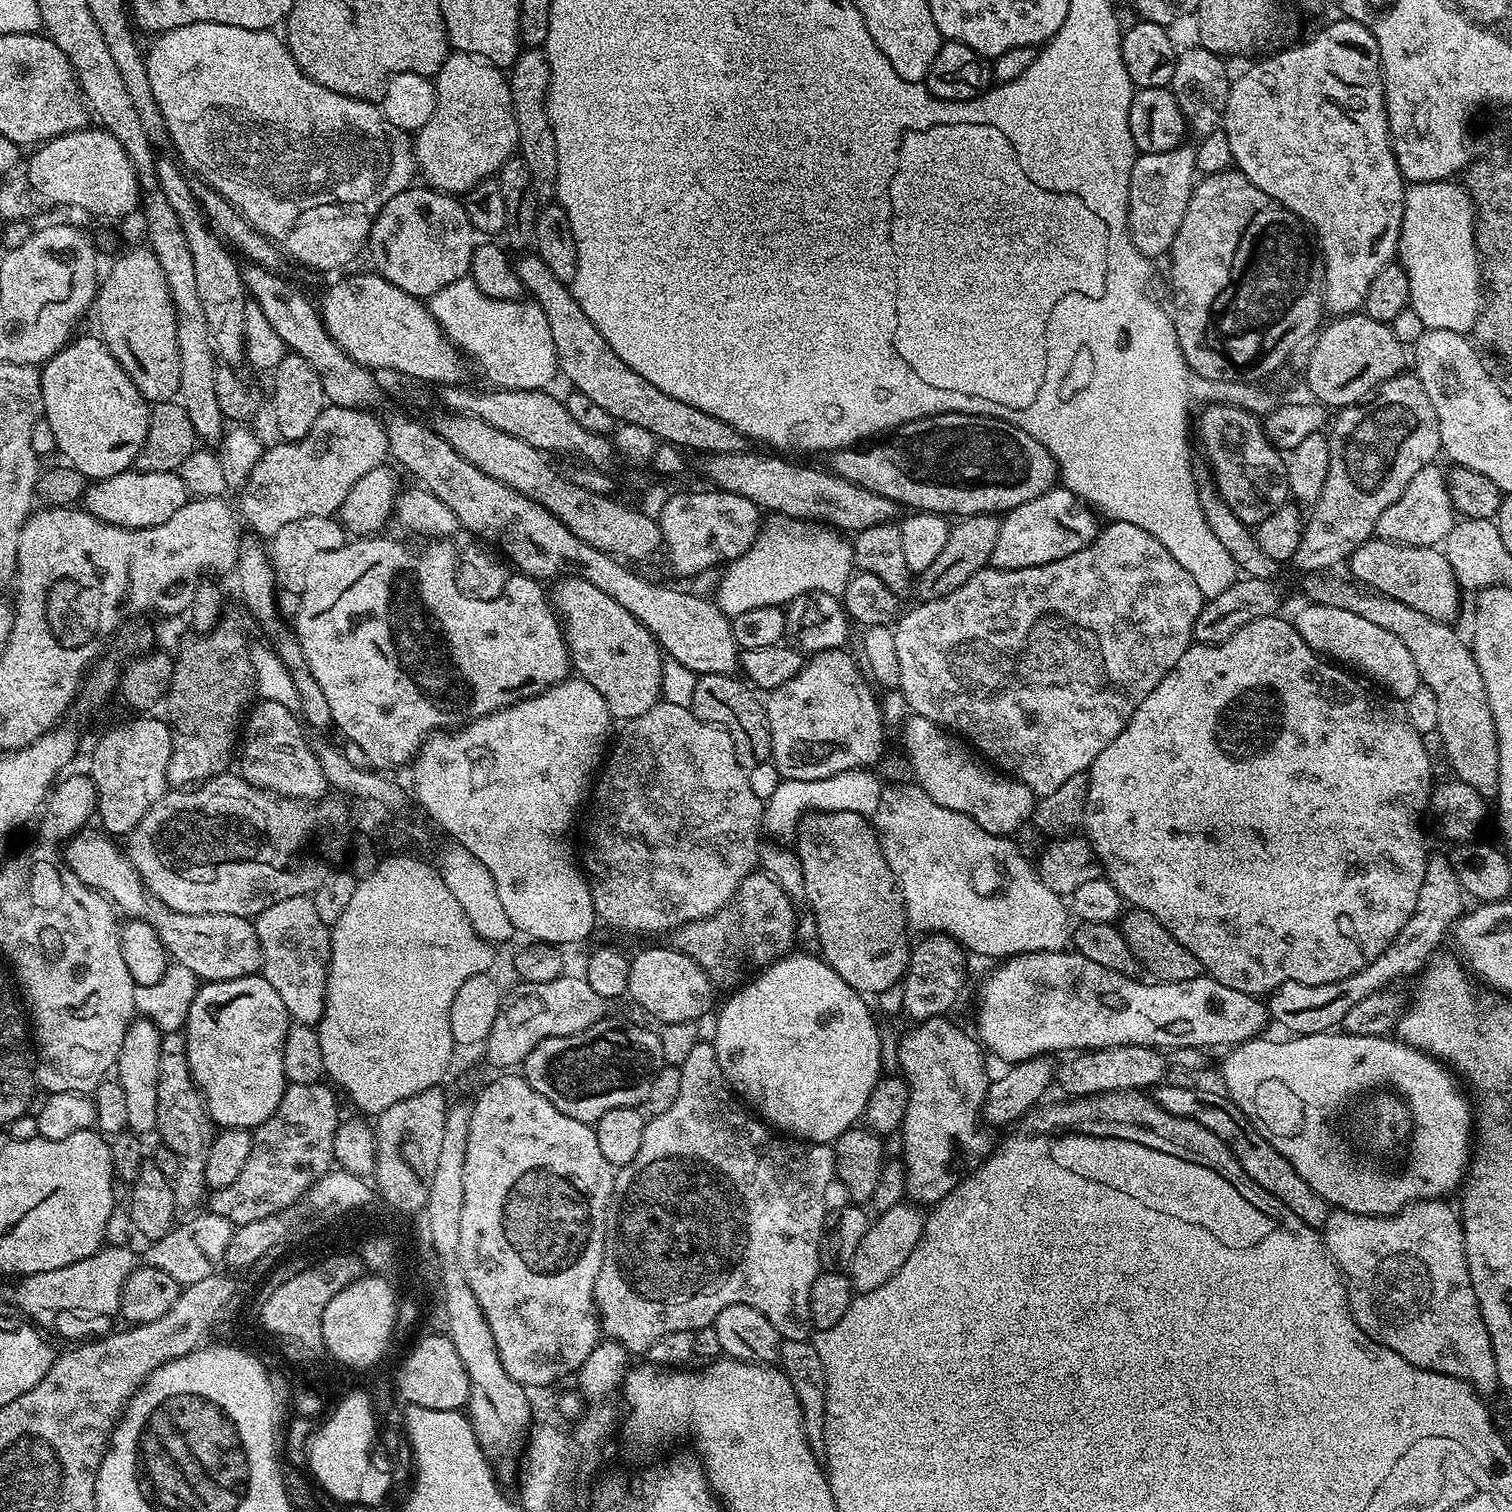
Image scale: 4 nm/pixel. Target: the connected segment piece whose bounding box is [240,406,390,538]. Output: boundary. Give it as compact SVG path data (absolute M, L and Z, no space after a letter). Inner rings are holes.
M326 406L322 414L318 414L318 422L314 422L306 438L276 442L273 448L265 447L254 470L248 475L248 481L242 485L241 492L244 493L240 496L240 512L245 522L258 535L271 538L289 522L319 516L335 517L346 502L346 494L350 494L354 482L389 459L388 429L385 421L380 421L374 413L362 408Z

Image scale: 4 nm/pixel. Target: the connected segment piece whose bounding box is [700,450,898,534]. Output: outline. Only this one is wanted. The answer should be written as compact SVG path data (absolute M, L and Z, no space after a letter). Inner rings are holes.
M751 450L708 454L701 459L704 461L700 464L700 472L712 483L709 485L713 489L750 498L750 502L757 504L765 513L835 526L848 534L870 530L870 526L890 524L897 519L898 505L882 494L874 494L874 490L866 490L831 470L819 472L804 464L791 464L788 461L791 459L783 455L768 455L772 456L759 456Z

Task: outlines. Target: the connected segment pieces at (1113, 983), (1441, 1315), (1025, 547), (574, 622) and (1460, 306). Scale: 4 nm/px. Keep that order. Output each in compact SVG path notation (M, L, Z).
M1065 950L1062 952L1027 952L1021 956L1007 957L984 981L980 984L980 1005L976 1008L976 1029L975 1035L978 1037L981 1045L989 1053L992 1052L1000 1060L1007 1062L1023 1062L1033 1058L1044 1058L1048 1052L1068 1052L1064 1054L1079 1054L1097 1048L1117 1048L1127 1044L1137 1044L1157 1050L1175 1050L1178 1048L1199 1048L1209 1050L1208 1048L1224 1048L1245 1044L1248 1040L1255 1040L1261 1035L1260 1032L1267 1024L1270 1024L1270 1017L1265 1001L1263 999L1242 994L1242 990L1230 990L1230 986L1222 986L1212 976L1202 974L1198 978L1190 978L1186 982L1148 982L1152 984L1143 984L1140 978L1124 976L1121 972L1106 970L1106 966L1098 966L1098 962L1090 962L1081 952L1075 950Z
M1444 1198L1434 1200L1413 1200L1405 1208L1393 1216L1363 1216L1343 1210L1329 1211L1322 1229L1322 1243L1328 1249L1336 1267L1339 1268L1344 1283L1348 1286L1348 1309L1352 1311L1352 1317L1374 1344L1380 1344L1384 1348L1394 1350L1402 1354L1406 1362L1410 1362L1415 1368L1425 1368L1431 1372L1441 1372L1447 1376L1453 1376L1464 1383L1472 1385L1481 1396L1491 1398L1498 1392L1498 1370L1494 1362L1494 1350L1490 1342L1490 1334L1486 1330L1486 1322L1482 1318L1482 1310L1478 1306L1478 1298L1474 1294L1474 1282L1470 1282L1470 1266L1466 1262L1466 1246L1464 1245L1464 1231L1460 1225L1460 1218L1455 1207L1448 1205Z
M1053 486L1046 494L1038 494L1038 498L1030 498L1030 502L1022 502L1022 506L1012 508L1003 513L998 530L998 542L994 542L994 550L990 561L991 567L1002 570L1022 570L1030 566L1042 566L1046 562L1058 562L1058 558L1070 558L1070 554L1078 554L1096 536L1098 516L1079 496L1063 486Z
M569 576L557 581L550 588L550 603L562 621L564 640L568 643L570 664L575 675L590 682L590 686L594 686L594 690L602 694L613 721L627 722L638 718L638 714L646 714L646 710L650 710L662 699L660 687L665 657L655 636L642 621L630 614L630 610L626 610L626 606L614 602L610 594L598 590L598 586L586 582L582 577Z
M1447 179L1407 185L1398 263L1403 266L1410 278L1410 307L1418 310L1418 318L1422 318L1425 329L1437 328L1468 334L1475 329L1482 303L1480 258L1476 255L1477 218L1469 189L1464 186L1459 188L1452 183L1456 182Z

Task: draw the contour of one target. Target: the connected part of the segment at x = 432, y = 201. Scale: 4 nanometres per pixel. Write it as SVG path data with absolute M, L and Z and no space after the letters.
M413 186L390 198L390 202L386 202L386 206L372 223L372 231L366 241L367 247L372 247L375 271L394 282L398 290L406 290L406 294L417 298L431 298L438 290L465 279L469 275L472 251L477 243L476 227L470 222L463 203L455 195L438 192L427 186Z

